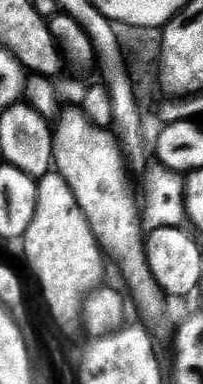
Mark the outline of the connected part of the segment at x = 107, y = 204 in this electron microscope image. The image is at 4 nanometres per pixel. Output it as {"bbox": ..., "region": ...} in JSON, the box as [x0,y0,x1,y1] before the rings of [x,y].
{"bbox":[53,107,167,327],"region":[[[73,107],[60,110],[53,131],[55,172],[67,179],[67,187],[71,187],[83,215],[87,215],[87,223],[98,245],[107,254],[108,260],[117,264],[117,269],[129,288],[127,293],[132,308],[133,305],[137,308],[138,315],[142,317],[140,320],[146,326],[154,327],[153,325],[161,325],[165,321],[167,298],[159,283],[155,283],[155,275],[148,272],[142,210],[139,208],[138,194],[137,197],[133,194],[133,185],[125,170],[124,155],[126,156],[120,140],[109,129],[91,123],[82,109]]]}

